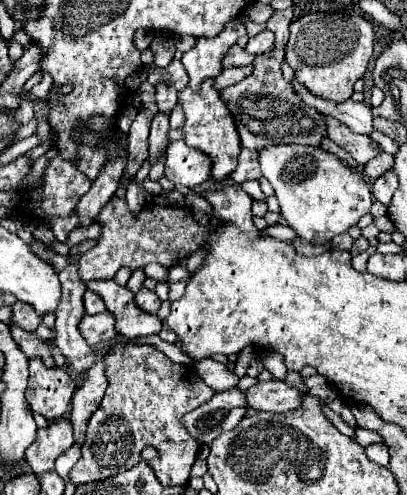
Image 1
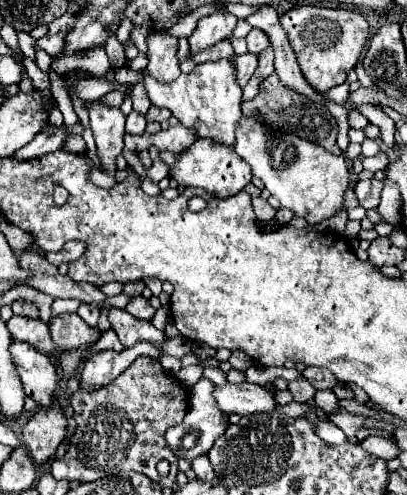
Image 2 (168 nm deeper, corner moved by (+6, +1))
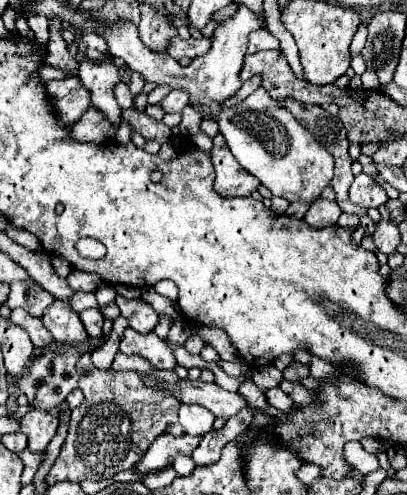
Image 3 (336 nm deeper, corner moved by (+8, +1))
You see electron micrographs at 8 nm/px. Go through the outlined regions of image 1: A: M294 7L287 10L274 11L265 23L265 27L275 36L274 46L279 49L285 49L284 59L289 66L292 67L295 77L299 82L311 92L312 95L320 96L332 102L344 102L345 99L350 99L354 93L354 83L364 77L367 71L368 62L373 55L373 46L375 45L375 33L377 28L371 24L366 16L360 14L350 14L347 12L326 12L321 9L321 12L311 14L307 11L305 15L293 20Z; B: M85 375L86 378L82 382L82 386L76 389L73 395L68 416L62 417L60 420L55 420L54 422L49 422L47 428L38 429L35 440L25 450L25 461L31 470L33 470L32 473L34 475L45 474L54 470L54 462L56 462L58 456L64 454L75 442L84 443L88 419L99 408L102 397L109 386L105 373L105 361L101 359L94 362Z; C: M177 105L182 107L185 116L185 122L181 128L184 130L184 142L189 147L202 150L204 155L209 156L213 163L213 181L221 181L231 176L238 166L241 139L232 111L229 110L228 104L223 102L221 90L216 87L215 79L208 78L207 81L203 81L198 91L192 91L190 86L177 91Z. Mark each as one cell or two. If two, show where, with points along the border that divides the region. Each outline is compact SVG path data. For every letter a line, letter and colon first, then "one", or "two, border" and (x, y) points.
A: two, border (293, 20), (288, 25), (288, 39), (285, 49)
B: two, border (68, 416), (68, 422), (72, 427), (72, 438), (75, 441)
C: one

